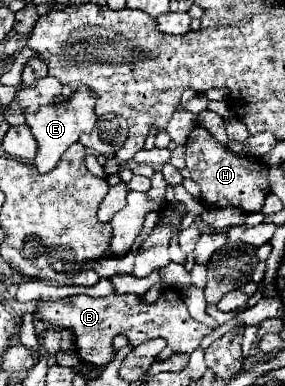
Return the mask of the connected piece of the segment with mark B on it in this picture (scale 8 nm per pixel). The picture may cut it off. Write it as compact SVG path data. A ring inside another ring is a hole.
M165 289L161 297L151 305L141 303L137 295L109 295L109 297L73 295L59 301L37 301L35 317L43 321L47 327L61 327L73 331L79 359L91 365L105 365L115 357L111 343L113 337L119 333L127 335L133 347L143 341L163 337L175 353L193 353L201 345L203 337L207 337L213 331L211 327L197 323L189 315L187 305L183 303L181 293L177 289Z

